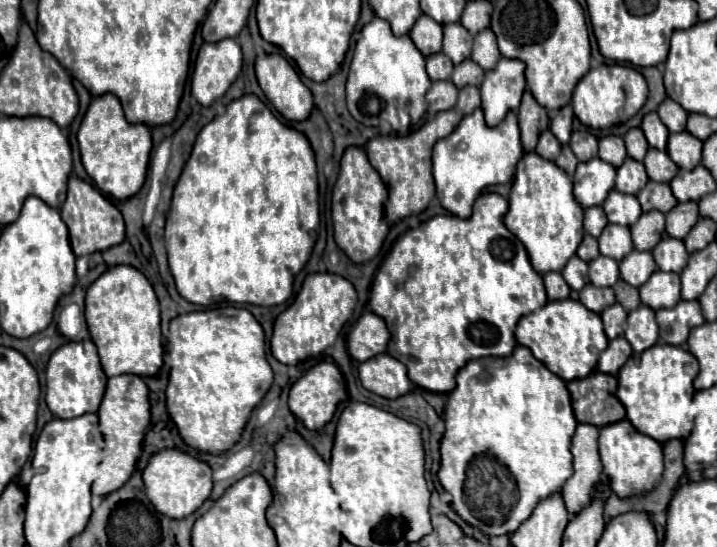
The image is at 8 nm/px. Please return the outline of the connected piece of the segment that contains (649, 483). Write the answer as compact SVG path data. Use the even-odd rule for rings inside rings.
M623 419L613 425L605 425L599 433L599 453L603 463L603 473L609 479L609 487L621 497L627 499L631 495L645 495L657 487L663 475L663 449L651 437L637 433L633 425Z

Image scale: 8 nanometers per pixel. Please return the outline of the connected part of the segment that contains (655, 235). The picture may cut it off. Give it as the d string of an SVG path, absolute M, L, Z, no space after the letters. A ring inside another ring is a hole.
M657 211L643 213L637 225L631 225L633 245L637 251L651 251L661 239L665 231L665 215Z

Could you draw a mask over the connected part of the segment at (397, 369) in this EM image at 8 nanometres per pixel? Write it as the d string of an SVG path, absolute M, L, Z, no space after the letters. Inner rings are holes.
M381 353L361 363L359 379L367 391L385 399L403 397L413 389L413 383L405 373L405 365L401 365L397 359L393 359L387 353Z

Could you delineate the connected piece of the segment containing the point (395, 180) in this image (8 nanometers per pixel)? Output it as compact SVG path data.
M455 109L441 111L435 117L427 119L417 131L409 133L407 137L377 135L367 143L367 157L389 189L389 201L385 207L389 223L395 223L409 215L419 215L427 209L429 201L435 195L435 181L431 173L431 149L439 139L451 135L461 119L461 113L457 113Z

